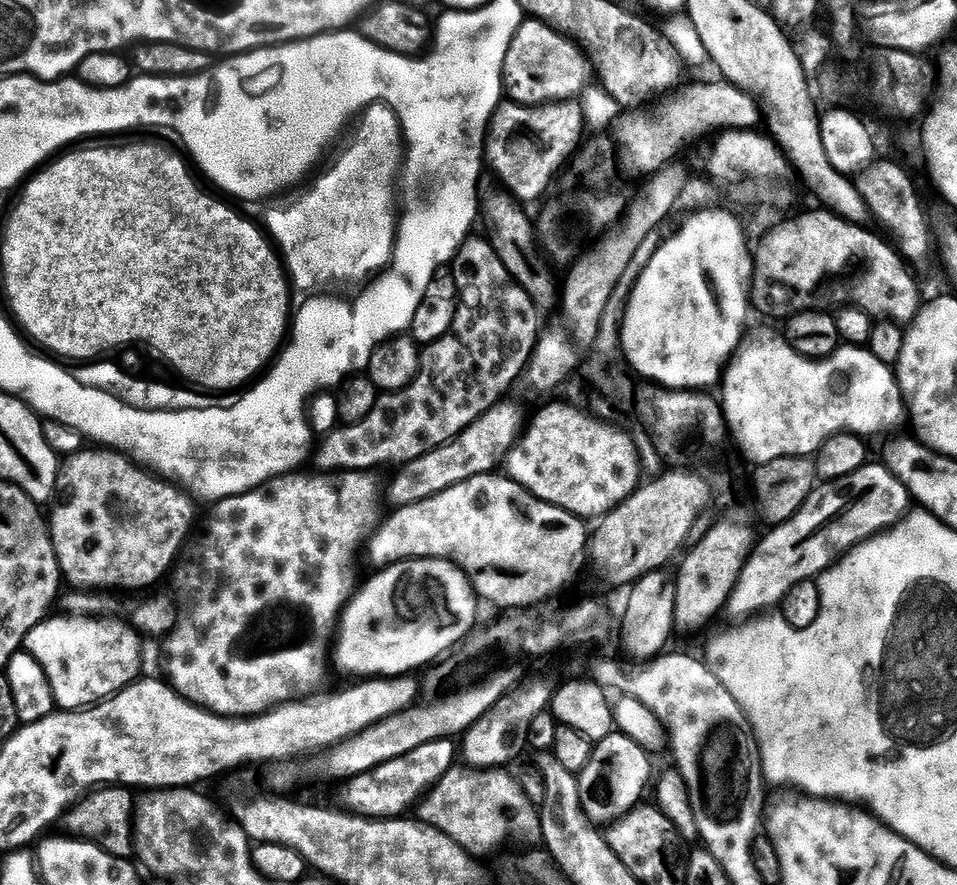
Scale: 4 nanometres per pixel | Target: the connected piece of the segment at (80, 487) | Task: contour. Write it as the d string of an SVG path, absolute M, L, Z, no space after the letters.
M103 446L89 449L63 461L56 509L52 516L50 512L50 531L61 577L80 590L140 588L143 584L152 584L168 567L169 571L179 557L193 531L197 505L185 489L153 474L135 460Z

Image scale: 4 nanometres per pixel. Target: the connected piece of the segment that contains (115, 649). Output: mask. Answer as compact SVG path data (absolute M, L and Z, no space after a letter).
M49 615L26 634L22 648L46 670L56 708L75 710L87 708L112 696L141 675L141 633L131 623L108 620L107 615Z

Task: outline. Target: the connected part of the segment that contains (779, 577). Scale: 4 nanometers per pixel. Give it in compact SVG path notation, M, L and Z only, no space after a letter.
M869 462L846 478L817 483L805 504L753 548L726 612L736 616L732 618L752 618L775 609L794 586L816 580L854 545L893 528L909 511L906 486L882 462Z

